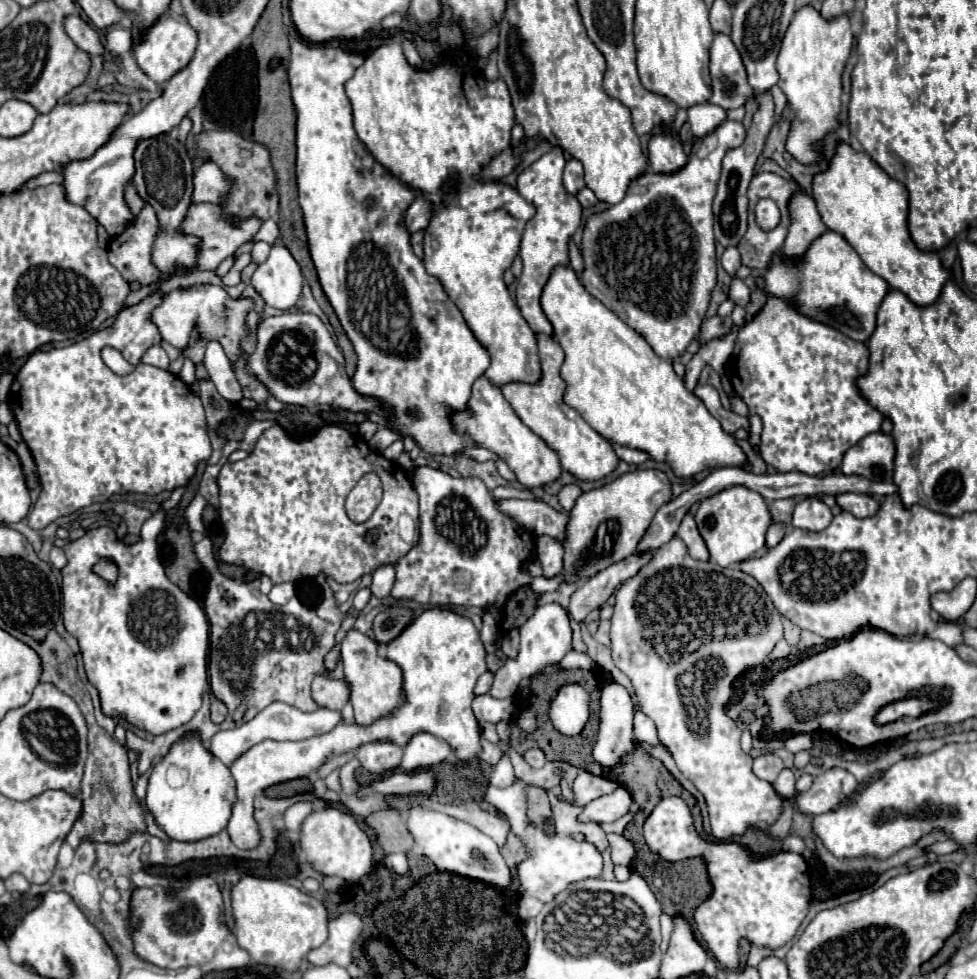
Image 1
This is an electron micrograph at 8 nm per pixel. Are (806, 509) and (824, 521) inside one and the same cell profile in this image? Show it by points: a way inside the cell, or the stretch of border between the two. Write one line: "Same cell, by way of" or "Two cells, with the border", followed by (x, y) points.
Same cell, by way of (808, 515)

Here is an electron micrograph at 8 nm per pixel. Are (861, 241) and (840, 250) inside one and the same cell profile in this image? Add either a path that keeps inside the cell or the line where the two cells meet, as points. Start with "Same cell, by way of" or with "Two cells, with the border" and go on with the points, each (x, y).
Two cells, with the border (827, 229), (842, 235), (856, 250), (856, 253), (860, 255), (860, 259), (876, 275), (885, 279), (891, 288)

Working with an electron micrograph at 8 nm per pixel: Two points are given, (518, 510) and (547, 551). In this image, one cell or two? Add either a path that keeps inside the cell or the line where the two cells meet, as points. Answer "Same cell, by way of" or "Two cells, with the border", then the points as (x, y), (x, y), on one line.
Two cells, with the border (535, 537), (546, 534), (550, 535), (550, 537), (553, 537), (554, 539), (559, 539), (562, 541)

